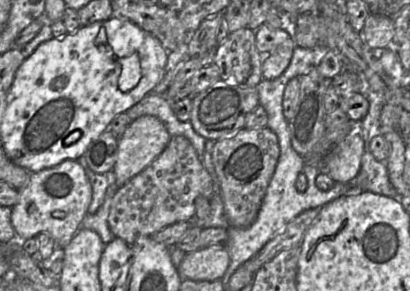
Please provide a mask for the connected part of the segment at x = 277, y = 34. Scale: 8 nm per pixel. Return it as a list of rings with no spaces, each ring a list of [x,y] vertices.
[[[264,23],[255,34],[262,77],[274,80],[288,68],[296,47],[291,29],[288,24],[287,28],[274,29]]]

